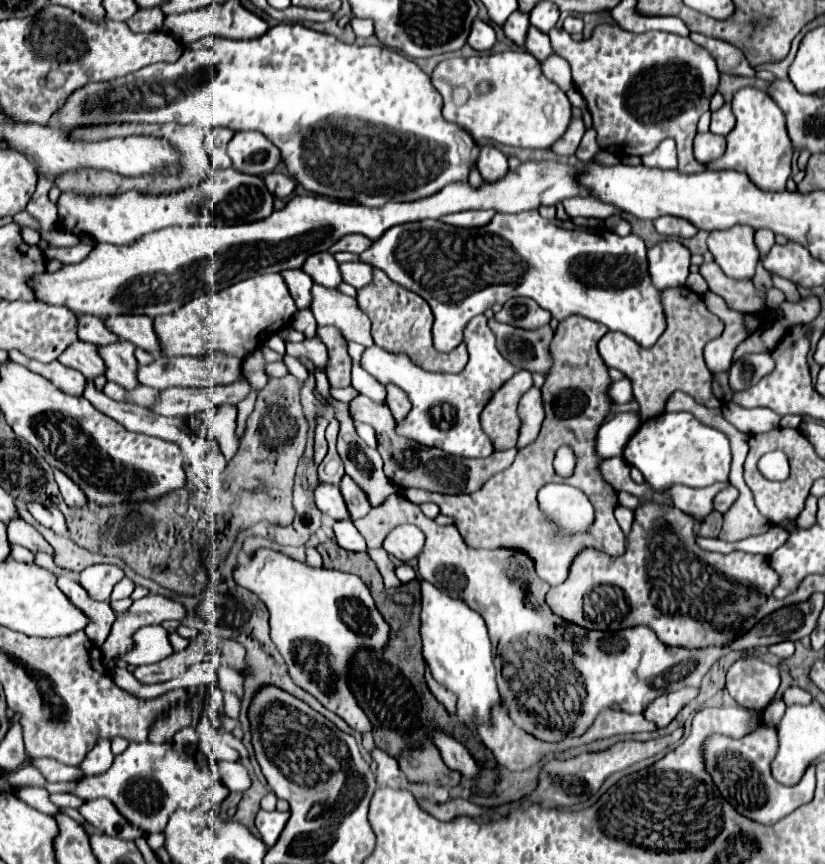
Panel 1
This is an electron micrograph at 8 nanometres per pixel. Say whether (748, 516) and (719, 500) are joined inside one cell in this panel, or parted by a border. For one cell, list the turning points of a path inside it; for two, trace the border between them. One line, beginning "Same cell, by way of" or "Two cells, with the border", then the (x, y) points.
Two cells, with the border (723, 514), (727, 513), (728, 509), (730, 509), (730, 507), (733, 504), (735, 504), (736, 499), (739, 497), (740, 491)

